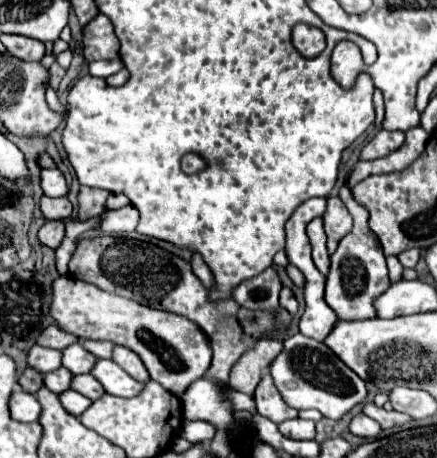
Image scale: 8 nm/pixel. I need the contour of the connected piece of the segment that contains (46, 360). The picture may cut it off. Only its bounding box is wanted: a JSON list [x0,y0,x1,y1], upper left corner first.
[28,346,62,372]

